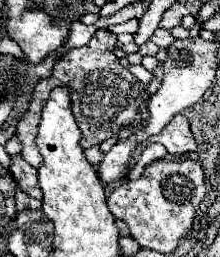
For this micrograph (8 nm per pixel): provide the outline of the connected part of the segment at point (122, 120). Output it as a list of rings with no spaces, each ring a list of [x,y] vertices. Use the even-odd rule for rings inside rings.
[[[97,30],[93,34],[93,38],[89,40],[89,44],[85,48],[75,48],[69,50],[53,68],[53,74],[45,80],[39,80],[35,90],[33,90],[33,100],[29,110],[23,114],[23,118],[17,124],[17,138],[23,146],[21,156],[33,166],[39,168],[41,166],[41,156],[39,156],[39,148],[35,144],[37,138],[37,126],[39,126],[39,112],[43,108],[43,104],[49,98],[49,92],[57,86],[67,86],[69,88],[69,98],[71,98],[71,110],[73,116],[83,132],[81,136],[81,148],[91,148],[97,146],[101,142],[105,142],[107,138],[117,136],[123,128],[131,126],[135,116],[137,116],[137,96],[143,92],[143,84],[127,70],[119,64],[119,58],[115,56],[115,44],[117,44],[117,36],[111,34],[109,30]]]

